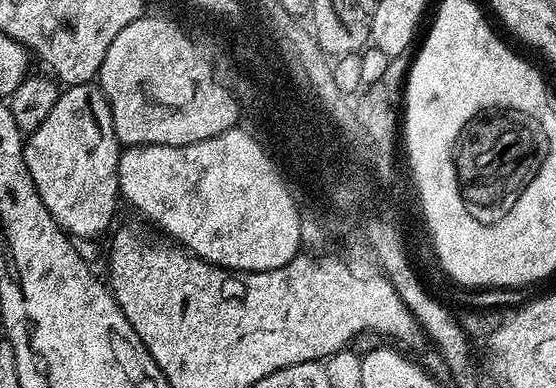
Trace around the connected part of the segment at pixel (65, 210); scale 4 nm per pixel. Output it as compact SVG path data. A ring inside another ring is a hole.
M97 84L67 85L59 92L56 107L36 131L25 138L22 154L28 167L28 175L32 175L32 183L52 219L71 238L98 237L106 228L109 230L115 224L114 212L120 205L118 191L118 155L120 146L116 127L112 123L112 111L106 96L102 94Z

